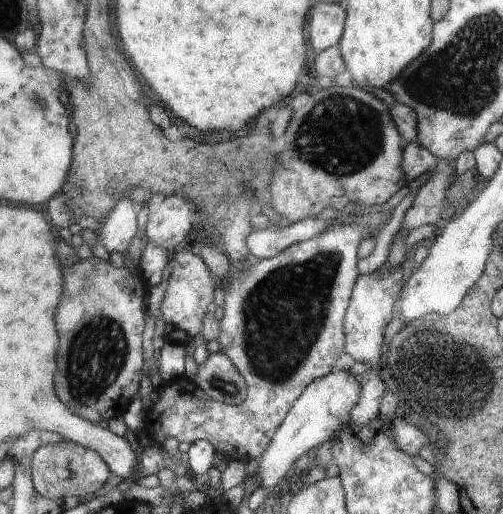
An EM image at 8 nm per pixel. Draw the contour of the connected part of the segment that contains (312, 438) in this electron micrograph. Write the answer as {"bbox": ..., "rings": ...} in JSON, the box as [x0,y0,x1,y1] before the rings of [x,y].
{"bbox":[256,370,361,489],"rings":[[[334,370],[310,382],[302,389],[302,398],[294,404],[294,408],[286,416],[284,424],[273,438],[266,454],[257,459],[256,484],[260,484],[260,488],[272,489],[278,486],[280,480],[294,470],[294,462],[302,454],[314,453],[318,445],[329,440],[338,428],[342,428],[346,422],[349,422],[350,410],[356,404],[358,394],[360,394],[360,386],[358,386],[360,380],[361,377],[350,376],[345,370]]]}

